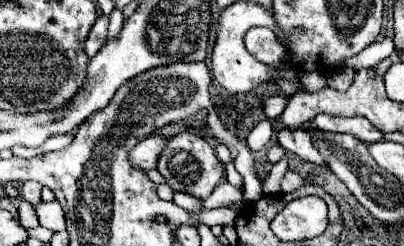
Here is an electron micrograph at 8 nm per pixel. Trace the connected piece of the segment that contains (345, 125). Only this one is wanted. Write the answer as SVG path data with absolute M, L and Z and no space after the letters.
M318 115L314 117L314 123L324 131L338 131L338 133L350 133L358 137L364 143L382 141L382 133L366 119L366 117L334 117L334 115Z

